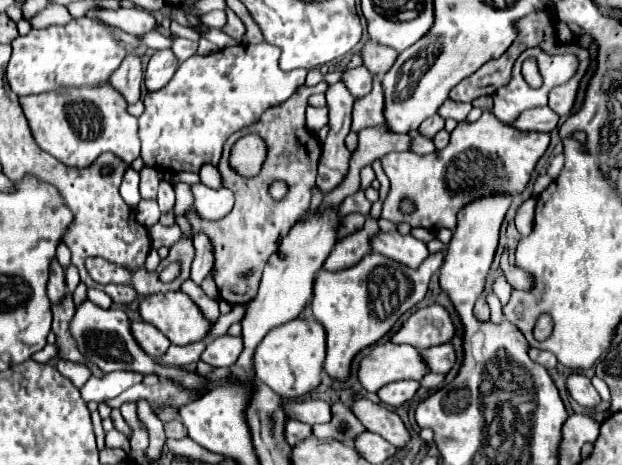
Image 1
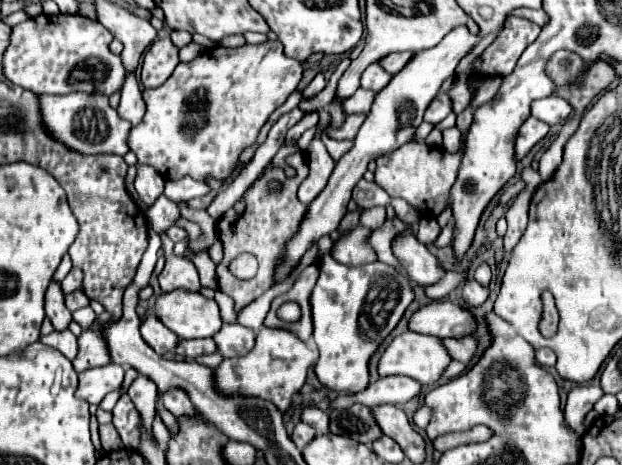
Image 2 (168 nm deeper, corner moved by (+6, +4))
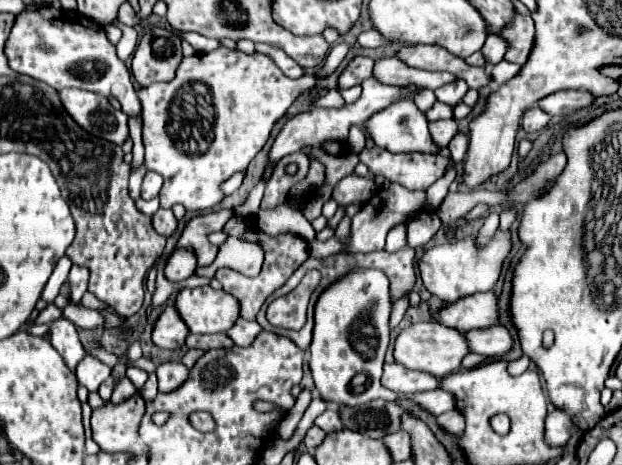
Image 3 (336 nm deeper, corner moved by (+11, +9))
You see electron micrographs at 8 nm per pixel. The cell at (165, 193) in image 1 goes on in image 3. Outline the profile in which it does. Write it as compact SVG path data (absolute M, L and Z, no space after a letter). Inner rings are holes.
M159 209L155 215L153 215L153 227L157 233L165 235L165 237L171 237L175 231L177 231L177 219L173 215L173 211L169 209Z

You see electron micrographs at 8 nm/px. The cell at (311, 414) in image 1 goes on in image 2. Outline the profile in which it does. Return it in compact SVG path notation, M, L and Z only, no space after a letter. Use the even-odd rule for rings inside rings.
M314 404L302 408L300 420L310 424L310 426L314 426L320 432L328 432L328 414L324 410L320 410L318 406L314 406Z

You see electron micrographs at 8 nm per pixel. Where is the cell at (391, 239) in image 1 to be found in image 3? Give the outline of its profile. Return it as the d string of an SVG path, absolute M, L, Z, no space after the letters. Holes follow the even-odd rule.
M497 229L495 235L483 247L477 247L477 235L467 235L463 239L457 239L455 243L431 247L419 259L423 285L431 295L439 297L443 303L455 303L461 297L467 297L479 291L491 291L501 275L503 261L509 255L511 247L513 247L513 241L511 241L509 229L507 231Z

